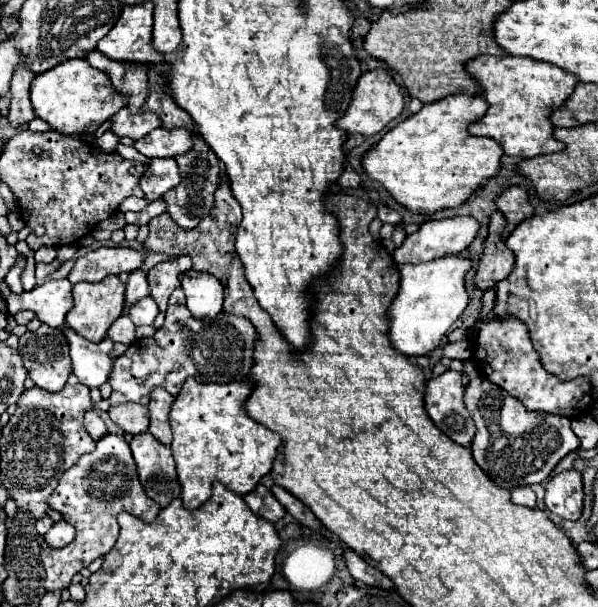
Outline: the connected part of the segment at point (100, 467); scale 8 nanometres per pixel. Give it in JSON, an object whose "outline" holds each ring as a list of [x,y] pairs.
{"outline":[[[112,433],[102,437],[88,457],[80,457],[80,461],[60,477],[58,487],[54,489],[48,503],[76,529],[76,537],[70,545],[64,549],[42,549],[40,553],[46,565],[48,591],[66,589],[78,571],[88,567],[94,559],[104,557],[112,549],[118,537],[118,513],[128,511],[142,521],[154,521],[160,511],[160,507],[144,493],[138,481],[136,463],[132,461],[128,443],[124,437]]]}

